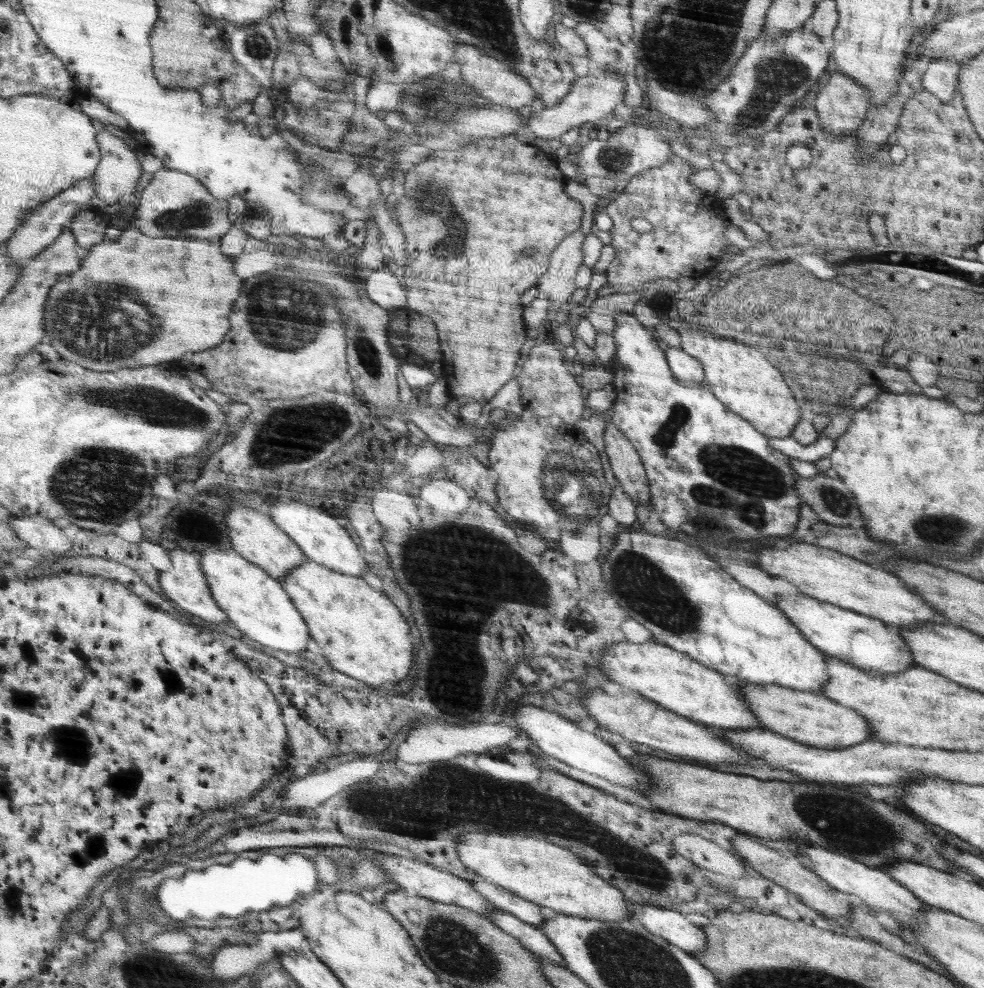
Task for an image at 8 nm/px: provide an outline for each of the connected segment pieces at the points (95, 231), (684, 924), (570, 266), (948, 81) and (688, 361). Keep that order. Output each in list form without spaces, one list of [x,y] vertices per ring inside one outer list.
[[[86,208],[76,216],[69,228],[78,237],[79,246],[92,250],[107,238],[108,223],[94,210]]]
[[[648,906],[642,912],[632,910],[632,919],[687,953],[702,953],[707,949],[706,931],[689,922],[686,914],[668,908]]]
[[[576,230],[570,236],[564,238],[562,244],[552,253],[549,269],[540,277],[540,284],[535,287],[535,292],[546,294],[552,306],[565,309],[576,285],[574,278],[580,268],[582,259],[582,245],[586,234]]]
[[[934,59],[921,77],[922,87],[944,102],[954,97],[962,63],[954,59]]]
[[[666,348],[667,362],[671,371],[684,386],[702,385],[704,382],[703,366],[697,358],[690,356],[681,348]]]

